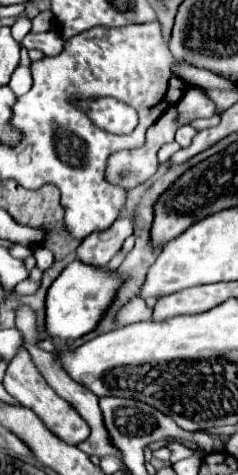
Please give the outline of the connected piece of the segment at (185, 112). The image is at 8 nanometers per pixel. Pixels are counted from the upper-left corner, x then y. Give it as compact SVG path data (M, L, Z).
M190 84L188 92L182 96L182 100L176 106L182 112L182 124L188 124L194 118L210 118L210 116L220 114L216 104L204 92L204 88L194 86L194 84Z

